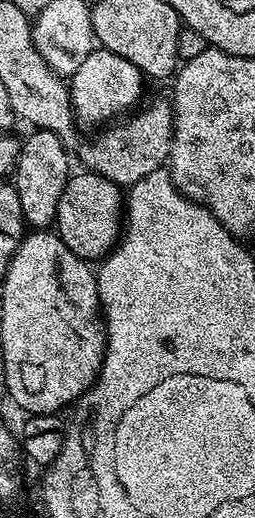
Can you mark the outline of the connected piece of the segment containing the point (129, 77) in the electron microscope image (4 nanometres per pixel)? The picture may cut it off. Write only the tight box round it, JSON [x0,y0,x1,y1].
[69,47,144,126]

